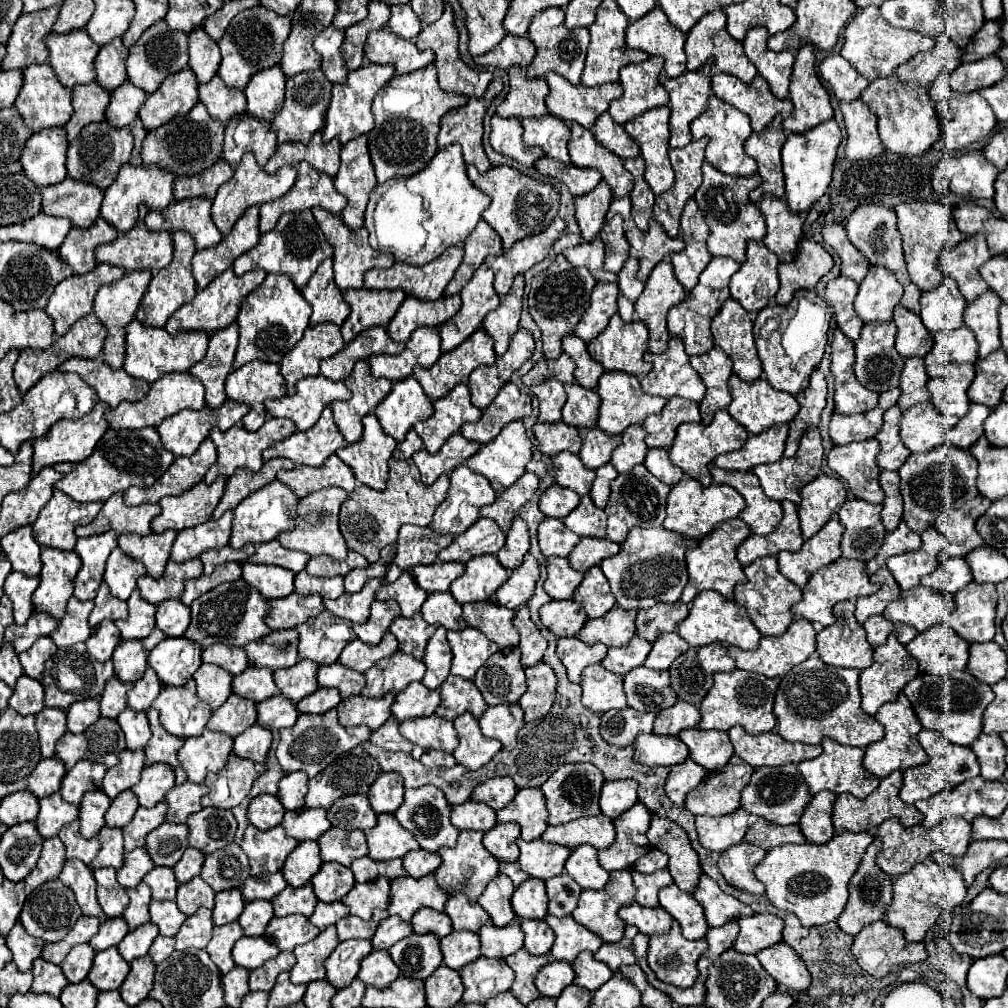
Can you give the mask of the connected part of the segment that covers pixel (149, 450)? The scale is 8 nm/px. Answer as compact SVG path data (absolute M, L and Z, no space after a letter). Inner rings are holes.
M143 427L137 431L107 429L89 459L81 463L61 463L53 467L63 475L63 479L55 483L55 489L63 491L77 503L105 501L113 493L123 493L133 485L151 487L165 473L165 469L169 469L173 459L175 457L163 449L155 427Z

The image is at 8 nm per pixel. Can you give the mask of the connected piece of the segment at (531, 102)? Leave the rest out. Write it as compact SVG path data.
M509 67L509 93L497 107L499 117L543 117L547 113L545 95L549 91L545 79L529 79L525 69Z

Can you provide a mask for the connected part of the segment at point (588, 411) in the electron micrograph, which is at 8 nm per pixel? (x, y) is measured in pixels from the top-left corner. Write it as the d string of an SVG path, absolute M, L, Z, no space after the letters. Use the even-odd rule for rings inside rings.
M577 383L565 385L567 403L563 407L563 423L571 427L593 427L597 425L597 413L601 407L601 397L597 391L587 391Z

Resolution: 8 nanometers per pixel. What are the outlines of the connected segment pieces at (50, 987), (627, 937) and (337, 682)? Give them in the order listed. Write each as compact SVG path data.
M41 957L35 959L35 963L33 963L33 985L31 985L33 993L47 993L47 995L59 997L65 985L67 985L67 979L65 979L61 967L47 963Z
M627 925L625 935L623 935L621 941L611 943L611 945L603 943L601 949L599 949L597 953L593 953L593 957L595 957L597 961L607 963L611 971L619 971L619 967L635 963L635 957L633 957L633 953L631 953L631 941L633 941L633 937L635 937L637 933L639 933L637 927Z
M333 663L333 665L319 667L317 681L319 681L319 687L335 687L339 689L343 699L349 699L353 695L359 695L359 691L363 689L365 677L353 669L343 667L341 663Z

